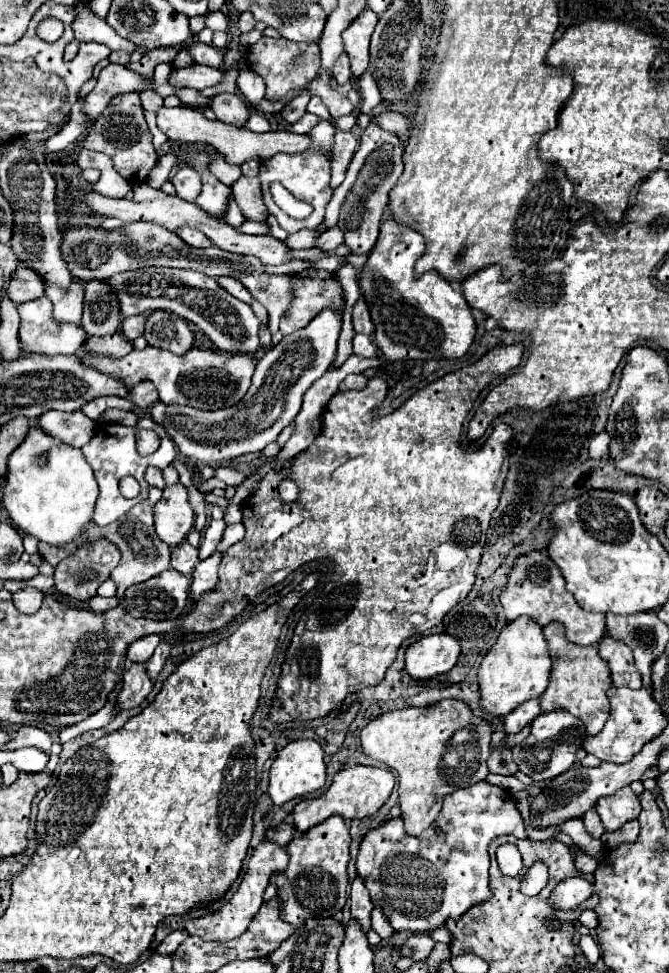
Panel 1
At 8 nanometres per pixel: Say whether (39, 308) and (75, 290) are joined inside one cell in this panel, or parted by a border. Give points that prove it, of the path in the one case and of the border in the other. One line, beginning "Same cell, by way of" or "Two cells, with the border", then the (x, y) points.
Two cells, with the border (45, 294), (52, 302), (51, 316), (55, 322), (61, 324), (81, 324)

